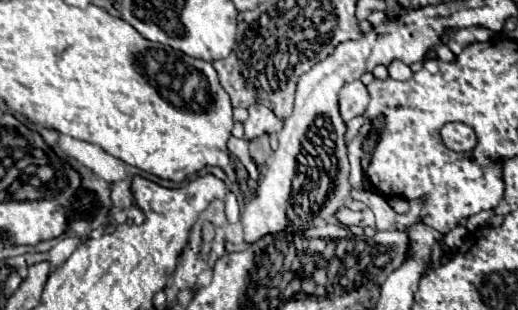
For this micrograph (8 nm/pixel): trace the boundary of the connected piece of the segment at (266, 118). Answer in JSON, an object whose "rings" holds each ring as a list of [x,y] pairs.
{"rings":[[[254,103],[248,107],[248,119],[244,121],[244,139],[254,139],[262,133],[274,133],[282,127],[282,121],[260,103]]]}

